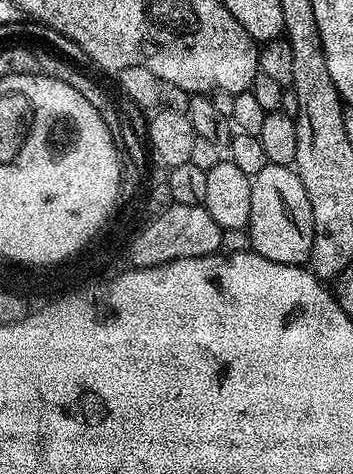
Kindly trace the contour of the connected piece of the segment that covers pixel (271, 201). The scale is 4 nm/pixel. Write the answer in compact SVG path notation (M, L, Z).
M268 164L252 178L247 231L252 244L251 252L274 259L274 263L304 267L311 262L314 215L306 187L302 187L302 179L296 174L295 168Z

